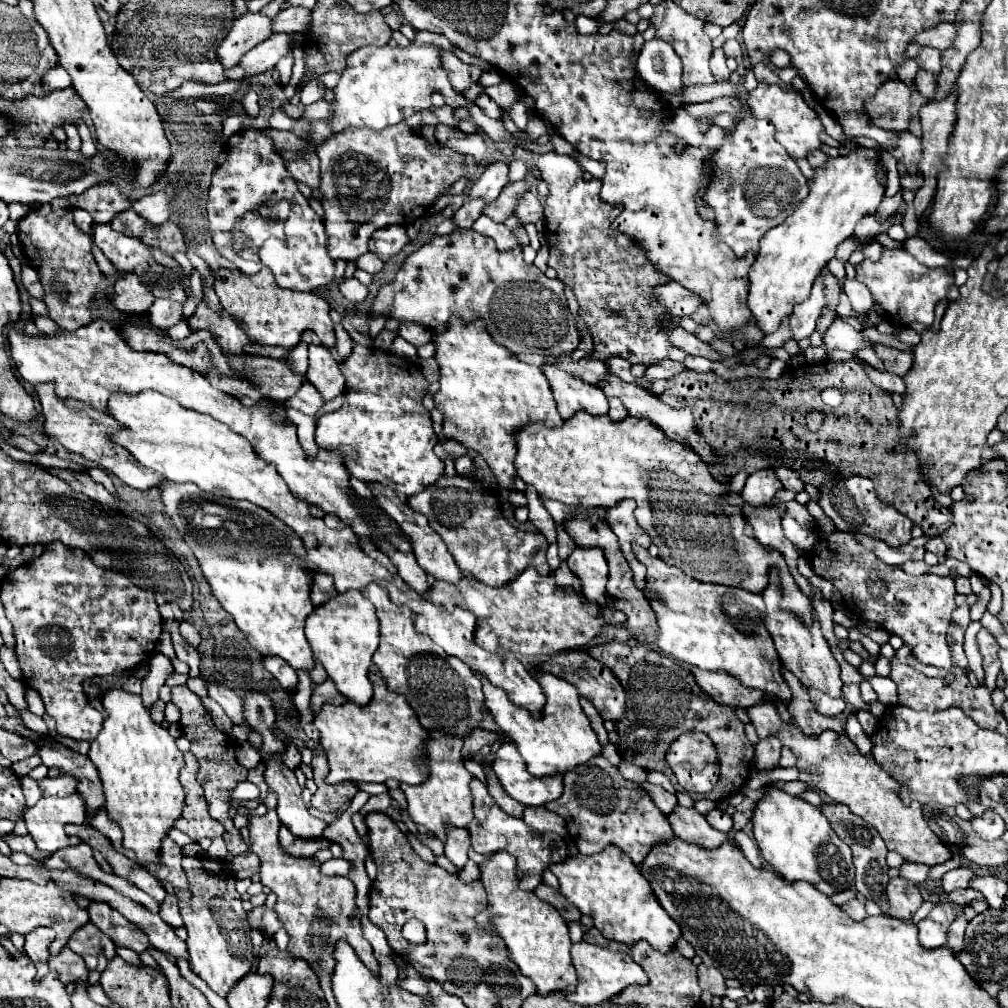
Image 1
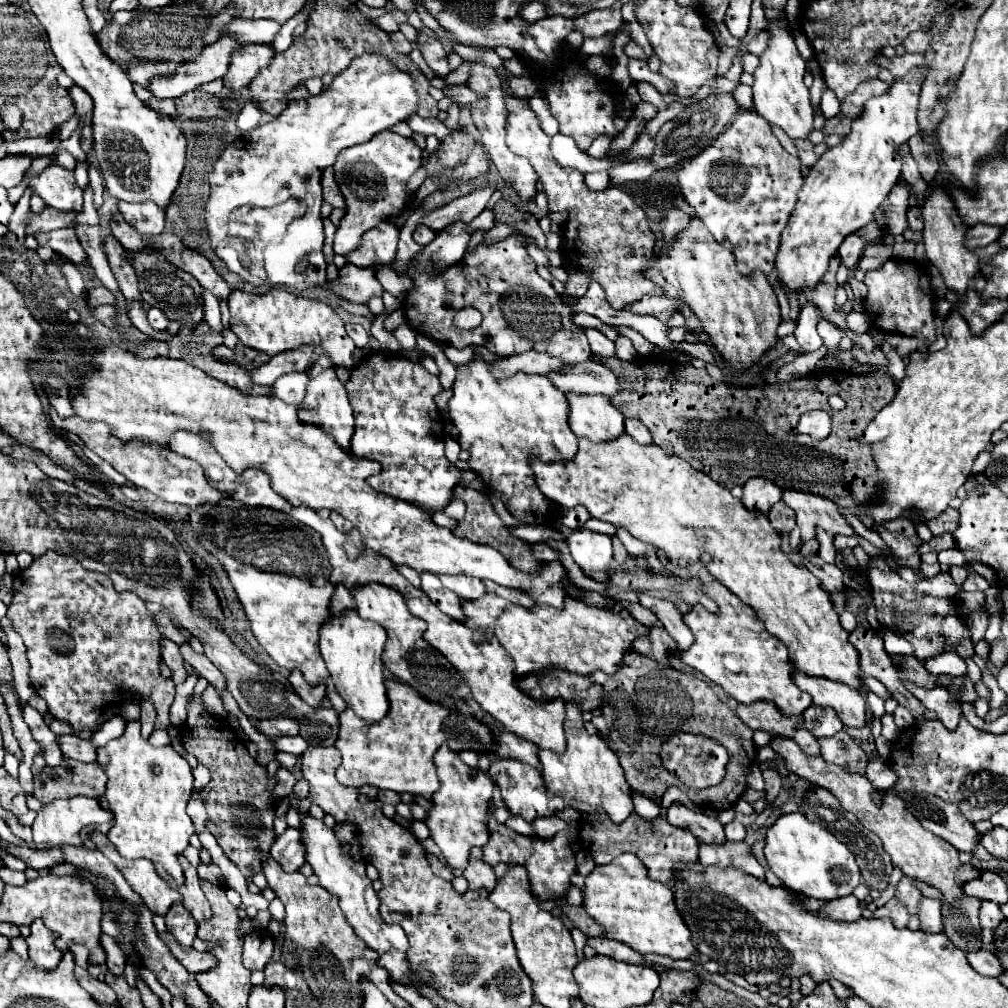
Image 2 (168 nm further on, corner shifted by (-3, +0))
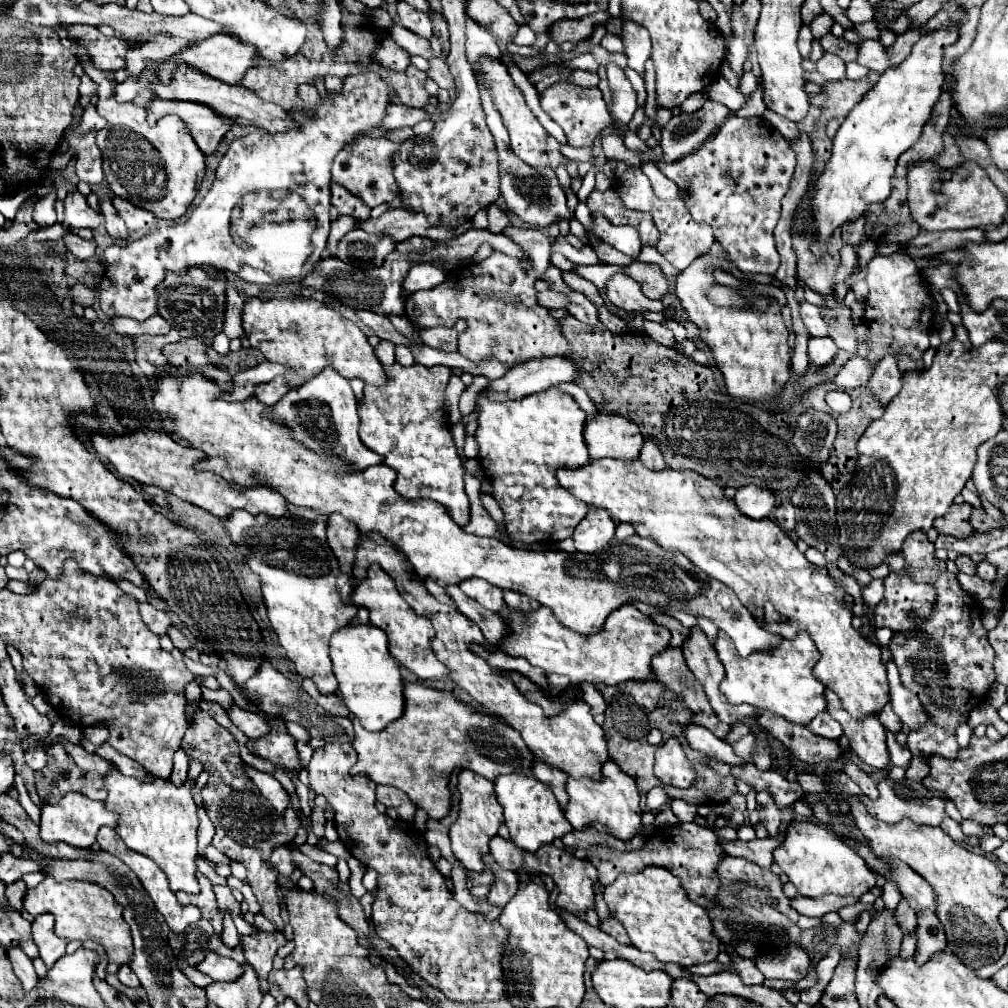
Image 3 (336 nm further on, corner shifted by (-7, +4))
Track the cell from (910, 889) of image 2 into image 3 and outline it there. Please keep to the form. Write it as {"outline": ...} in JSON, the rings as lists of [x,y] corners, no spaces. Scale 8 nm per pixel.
{"outline":[[[901,899],[901,903],[897,905],[895,913],[897,913],[897,919],[899,919],[899,925],[901,925],[903,933],[907,933],[907,931],[911,931],[911,929],[917,927],[917,913],[911,911],[907,899]]]}

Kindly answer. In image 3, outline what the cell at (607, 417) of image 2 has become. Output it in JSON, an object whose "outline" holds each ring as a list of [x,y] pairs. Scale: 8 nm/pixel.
{"outline":[[[601,411],[587,415],[583,435],[593,459],[617,457],[631,461],[639,457],[639,449],[643,445],[641,431],[635,423],[623,419],[621,415],[607,415]]]}

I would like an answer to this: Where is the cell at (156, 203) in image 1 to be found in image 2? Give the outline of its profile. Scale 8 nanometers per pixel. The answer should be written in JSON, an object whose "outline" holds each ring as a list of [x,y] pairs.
{"outline":[[[119,201],[119,213],[141,235],[159,235],[159,233],[163,233],[165,211],[155,207],[155,203],[127,203],[127,201]]]}

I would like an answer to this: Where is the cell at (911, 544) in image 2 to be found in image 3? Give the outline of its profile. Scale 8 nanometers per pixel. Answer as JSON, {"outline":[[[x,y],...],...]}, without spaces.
{"outline":[[[915,531],[905,539],[901,555],[907,563],[905,571],[913,581],[937,587],[937,601],[929,621],[921,629],[923,635],[911,637],[911,633],[895,633],[889,649],[901,673],[901,683],[919,697],[937,725],[955,733],[957,723],[967,719],[969,711],[985,701],[985,693],[995,681],[993,647],[981,623],[983,607],[973,603],[971,595],[961,589],[953,573],[949,575],[945,561],[935,559],[935,547],[923,531]]]}

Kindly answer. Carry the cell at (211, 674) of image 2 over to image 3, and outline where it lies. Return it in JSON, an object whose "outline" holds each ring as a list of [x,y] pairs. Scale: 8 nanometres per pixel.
{"outline":[[[173,627],[173,629],[169,629],[167,633],[169,633],[169,637],[171,637],[171,641],[173,641],[173,645],[175,645],[177,649],[183,651],[183,649],[187,649],[187,647],[193,647],[193,643],[191,643],[179,629]]]}

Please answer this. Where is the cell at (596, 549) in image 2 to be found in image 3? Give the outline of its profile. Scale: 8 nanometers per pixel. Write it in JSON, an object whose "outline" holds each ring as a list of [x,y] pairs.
{"outline":[[[595,511],[589,513],[573,533],[575,549],[581,553],[595,553],[603,549],[615,533],[615,523],[611,521],[607,511]]]}

